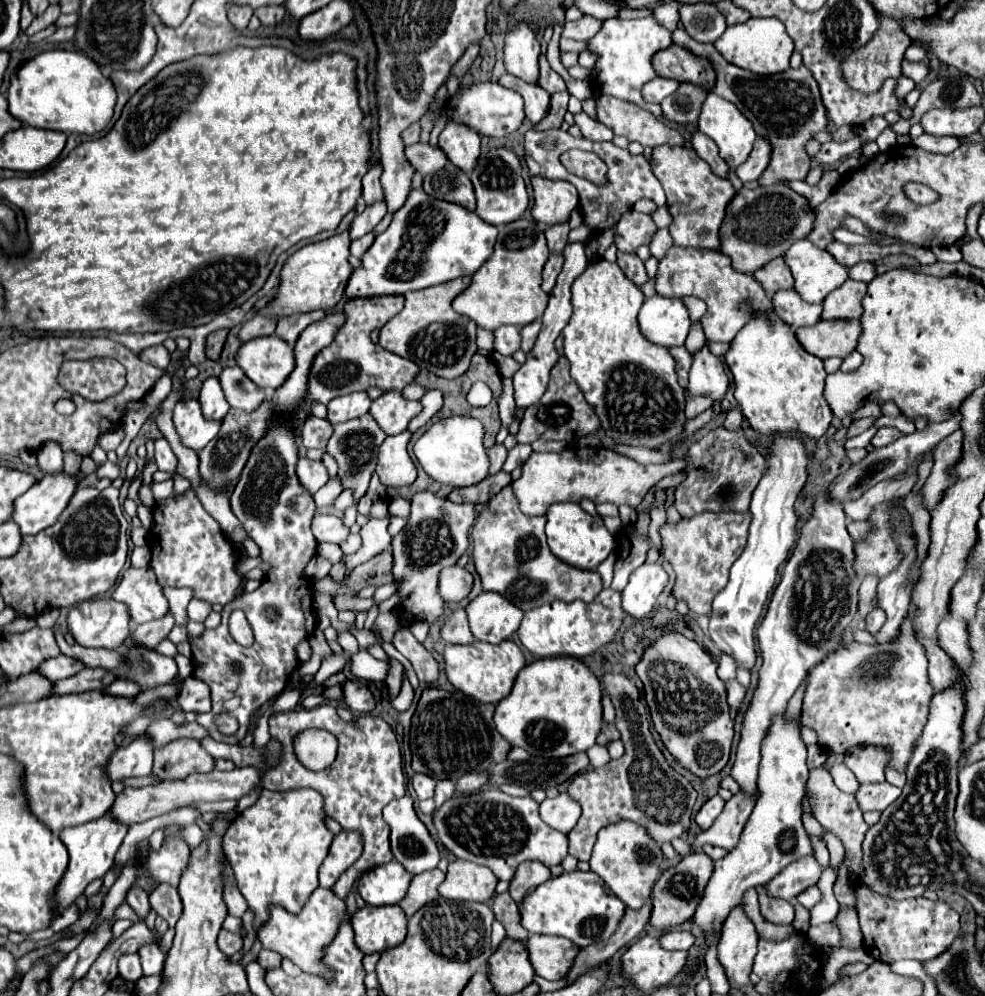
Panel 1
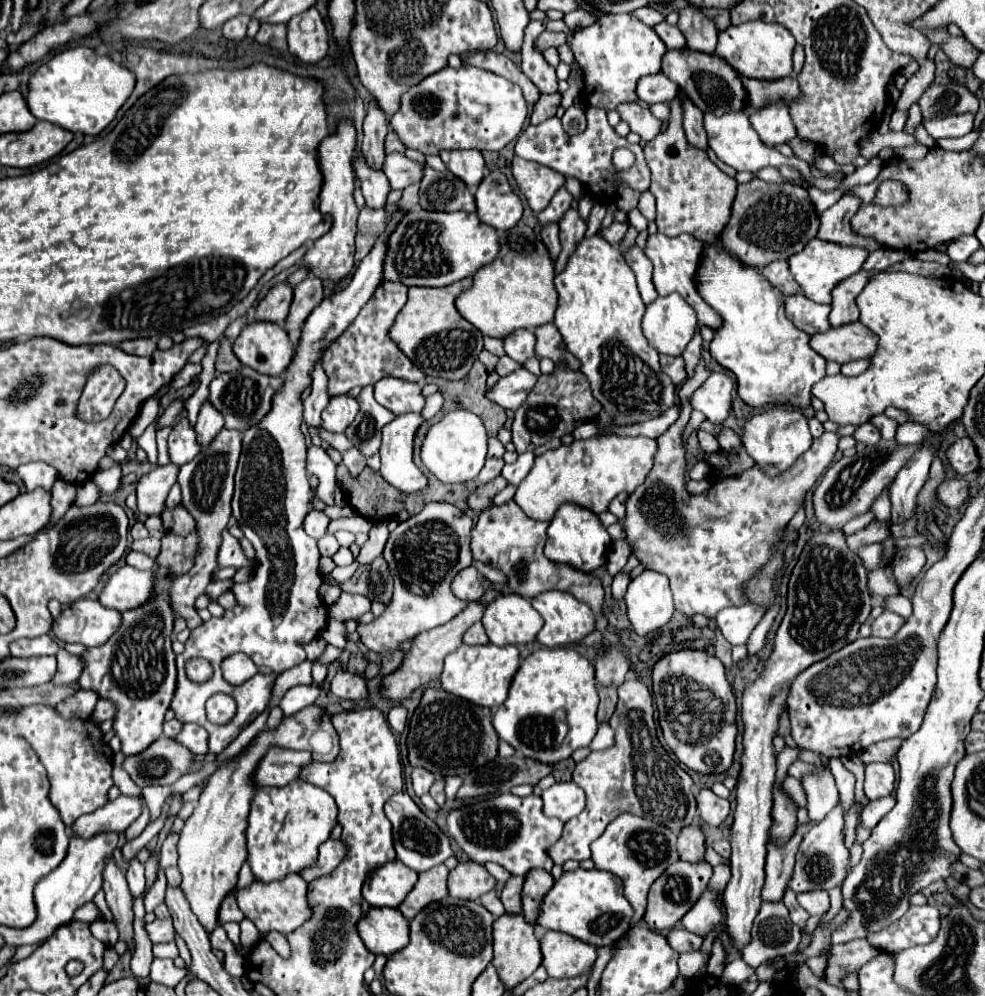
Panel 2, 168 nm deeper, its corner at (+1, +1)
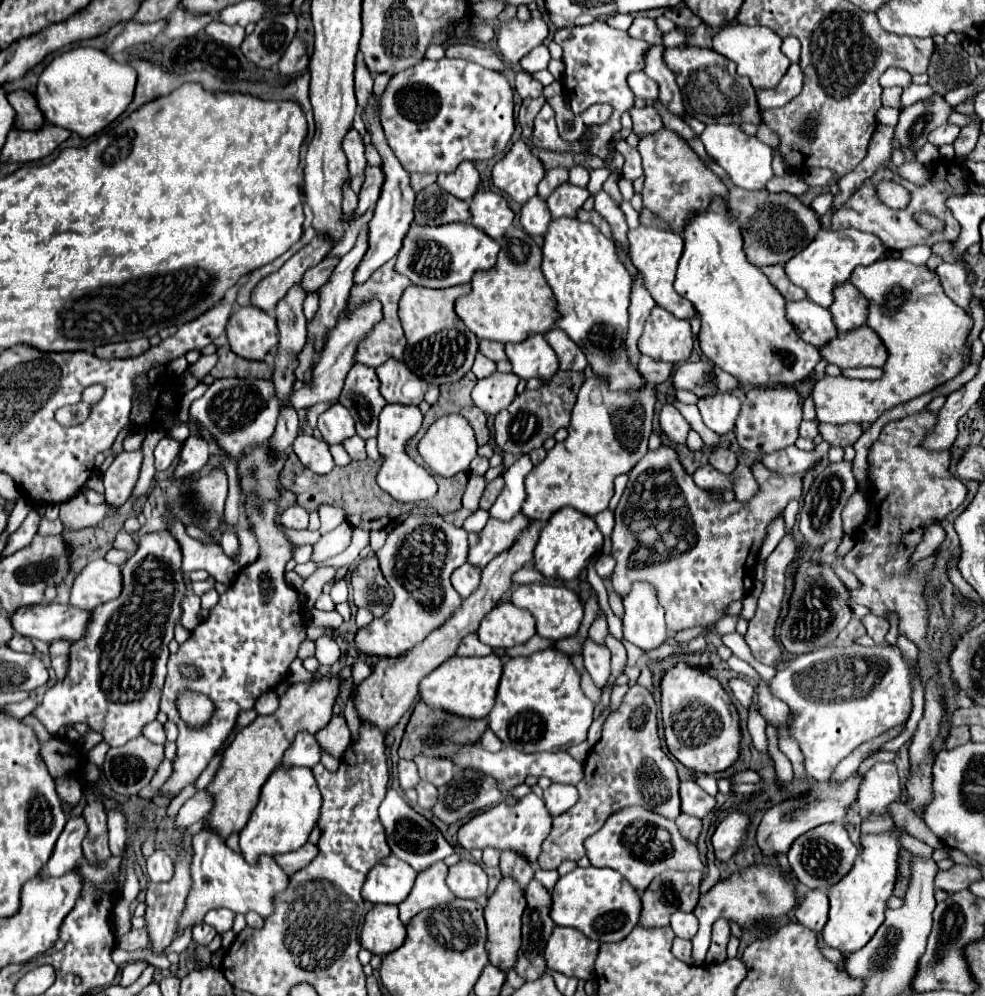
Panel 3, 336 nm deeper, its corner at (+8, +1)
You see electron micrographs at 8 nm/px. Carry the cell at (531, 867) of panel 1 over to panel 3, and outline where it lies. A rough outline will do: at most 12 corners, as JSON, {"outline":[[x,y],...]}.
{"outline":[[534,878],[524,890],[516,972],[540,978],[552,934],[550,892]]}

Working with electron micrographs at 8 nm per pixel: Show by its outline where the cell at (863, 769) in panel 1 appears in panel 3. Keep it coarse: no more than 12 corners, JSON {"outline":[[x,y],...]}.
{"outline":[[876,762],[858,788],[860,816],[902,794],[892,762]]}

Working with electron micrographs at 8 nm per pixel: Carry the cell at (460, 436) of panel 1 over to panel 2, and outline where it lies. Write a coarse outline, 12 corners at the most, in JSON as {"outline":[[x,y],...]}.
{"outline":[[467,410],[427,432],[421,460],[441,482],[473,480],[487,432]]}

